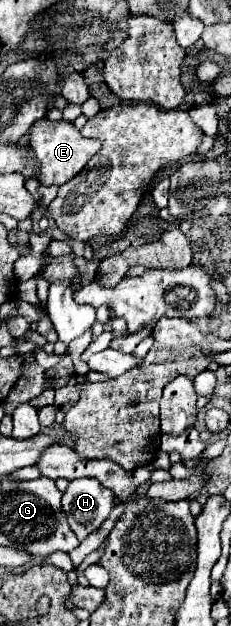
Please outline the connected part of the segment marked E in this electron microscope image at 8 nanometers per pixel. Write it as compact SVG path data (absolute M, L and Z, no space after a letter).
M39 119L31 127L31 139L29 147L35 151L41 169L39 169L39 183L43 185L63 185L69 179L73 179L87 163L89 159L101 149L99 141L85 139L69 121L49 121L49 119Z

